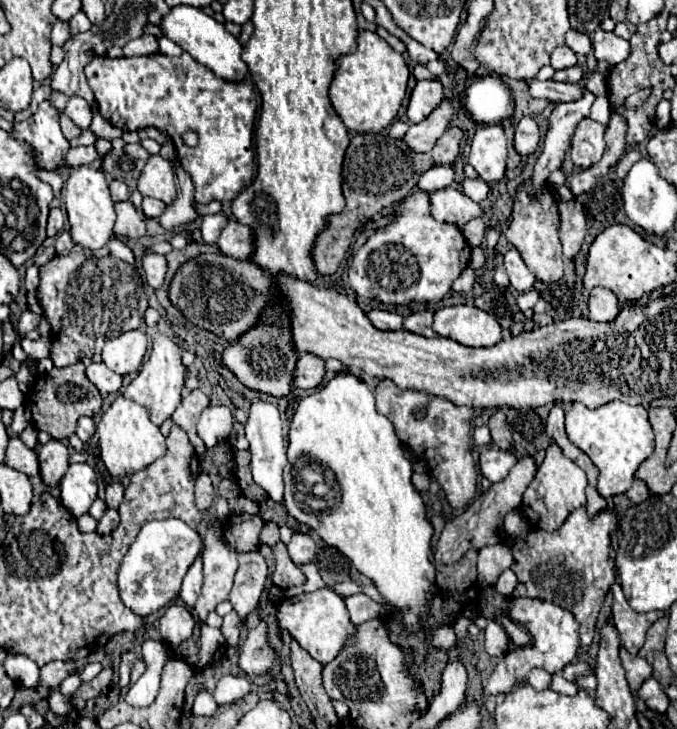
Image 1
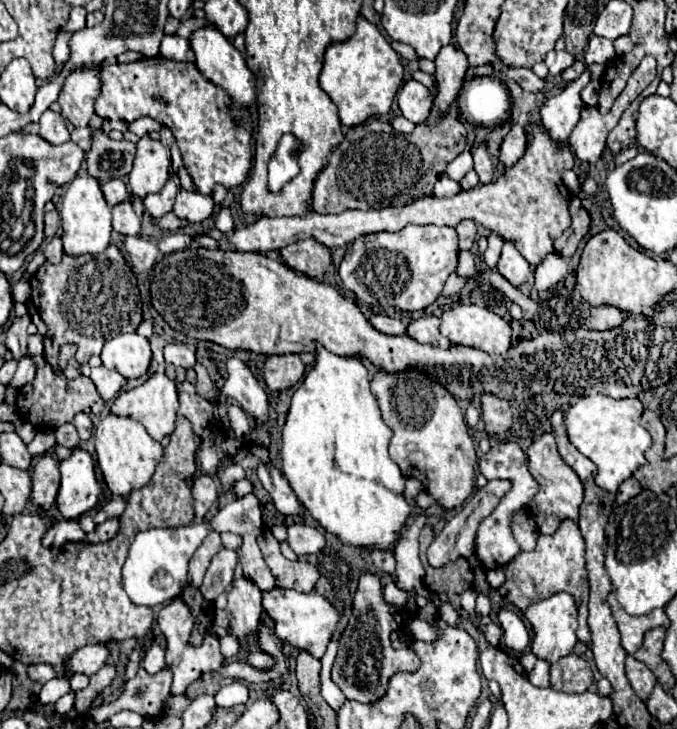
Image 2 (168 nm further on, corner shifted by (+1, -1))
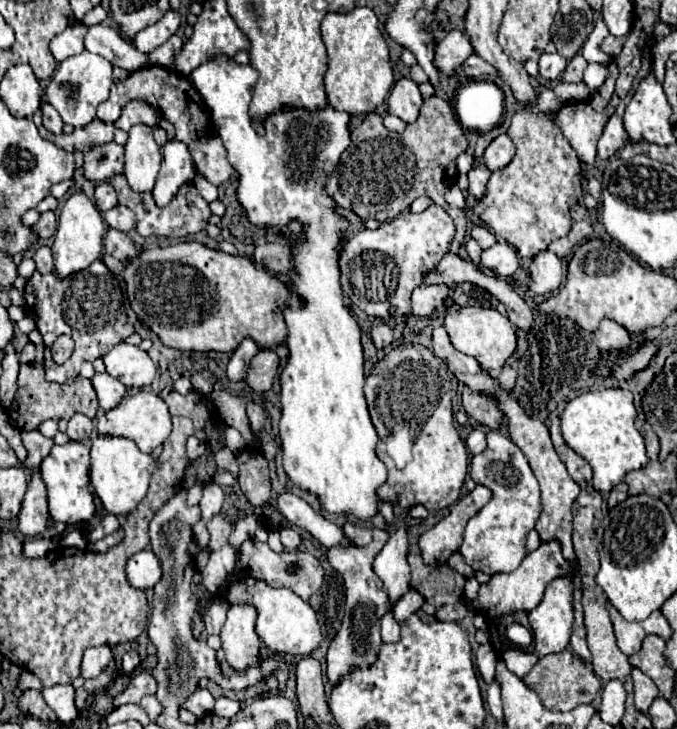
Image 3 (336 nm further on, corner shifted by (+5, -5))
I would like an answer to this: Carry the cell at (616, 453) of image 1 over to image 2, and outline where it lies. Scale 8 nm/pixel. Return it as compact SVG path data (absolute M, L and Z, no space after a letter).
M594 394L578 398L570 410L564 413L568 438L584 456L596 464L596 484L602 490L616 492L620 482L630 478L634 470L646 464L644 452L652 446L652 438L648 430L640 426L642 410L644 408L638 398L616 400L604 394Z

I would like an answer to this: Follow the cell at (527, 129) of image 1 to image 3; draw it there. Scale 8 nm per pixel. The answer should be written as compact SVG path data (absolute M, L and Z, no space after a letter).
M500 134L484 152L484 164L488 170L500 170L512 162L516 152L514 142L508 138L508 134Z

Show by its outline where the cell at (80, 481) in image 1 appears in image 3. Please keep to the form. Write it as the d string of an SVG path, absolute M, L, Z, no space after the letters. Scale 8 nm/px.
M70 440L64 446L54 446L52 452L42 460L40 464L42 478L48 488L48 506L50 506L50 516L56 522L64 524L76 524L90 520L94 514L94 496L90 492L90 450L82 442Z

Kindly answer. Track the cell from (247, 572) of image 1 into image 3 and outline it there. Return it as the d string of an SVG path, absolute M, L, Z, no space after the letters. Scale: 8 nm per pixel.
M236 604L228 610L226 624L220 638L226 652L226 660L234 670L246 670L260 662L260 638L254 630L256 608L248 604Z

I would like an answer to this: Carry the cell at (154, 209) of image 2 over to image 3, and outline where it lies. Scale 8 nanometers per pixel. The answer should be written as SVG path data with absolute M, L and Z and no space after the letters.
M170 140L162 148L162 168L152 190L156 206L166 206L176 196L176 190L180 190L184 182L192 182L194 176L196 170L188 148L182 142Z

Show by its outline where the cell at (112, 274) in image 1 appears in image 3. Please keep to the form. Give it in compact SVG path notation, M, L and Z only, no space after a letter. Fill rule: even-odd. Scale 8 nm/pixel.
M96 260L88 268L70 274L68 278L60 278L54 272L40 274L36 270L26 282L24 300L26 314L36 322L36 328L46 344L44 368L48 382L72 384L78 378L82 362L94 362L96 358L104 356L114 344L134 334L134 326L128 322L126 310L122 306L122 290L118 278L104 264L104 260ZM60 334L68 334L74 340L76 348L68 362L64 362L62 366L54 366L50 364L50 346Z

